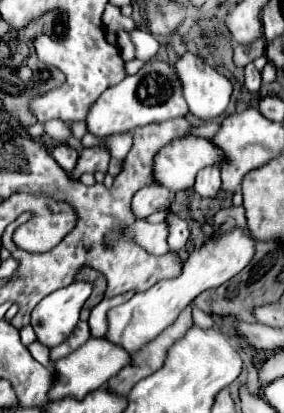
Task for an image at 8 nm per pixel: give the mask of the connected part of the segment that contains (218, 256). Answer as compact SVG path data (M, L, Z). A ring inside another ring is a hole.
M233 228L231 232L223 236L213 236L201 244L199 250L191 252L189 258L183 262L183 270L175 278L167 278L151 286L149 290L135 294L129 302L113 308L109 312L109 332L107 338L115 344L123 344L125 350L135 352L149 344L153 338L157 338L165 328L169 328L177 316L205 290L217 288L237 276L255 252L255 238L245 232L243 228Z

